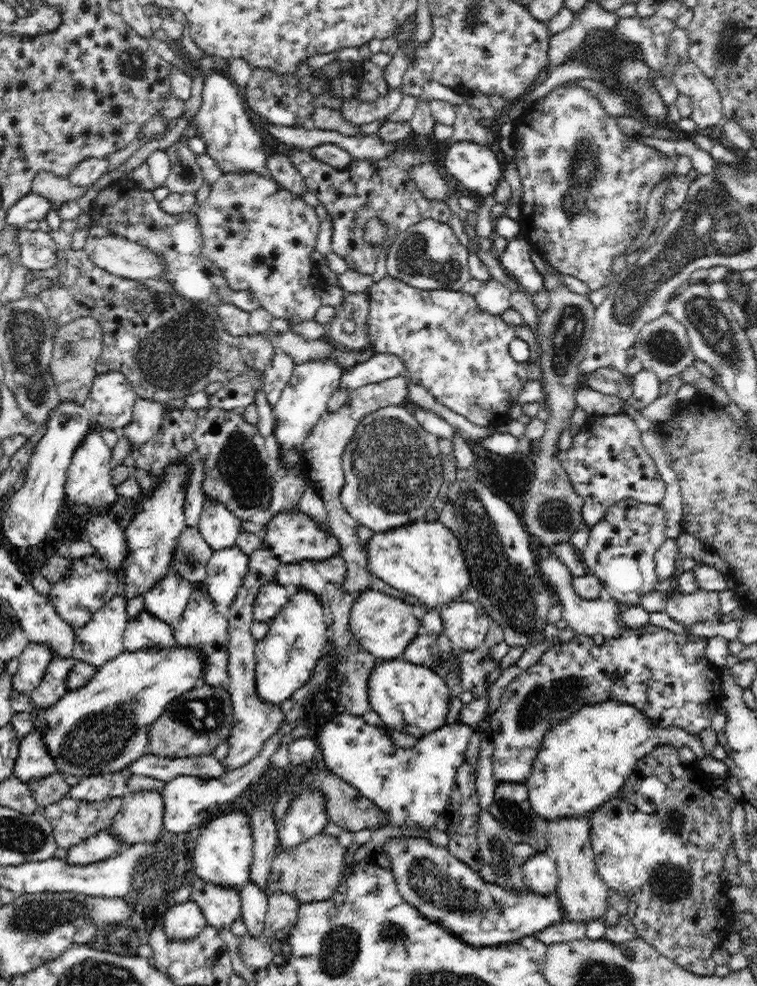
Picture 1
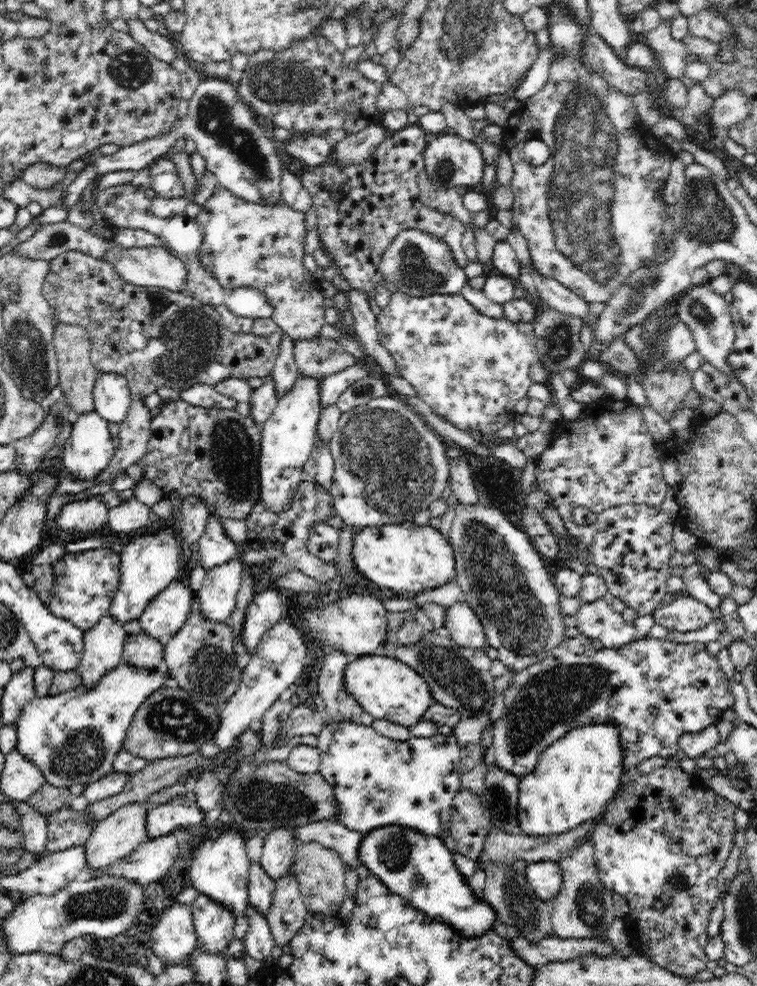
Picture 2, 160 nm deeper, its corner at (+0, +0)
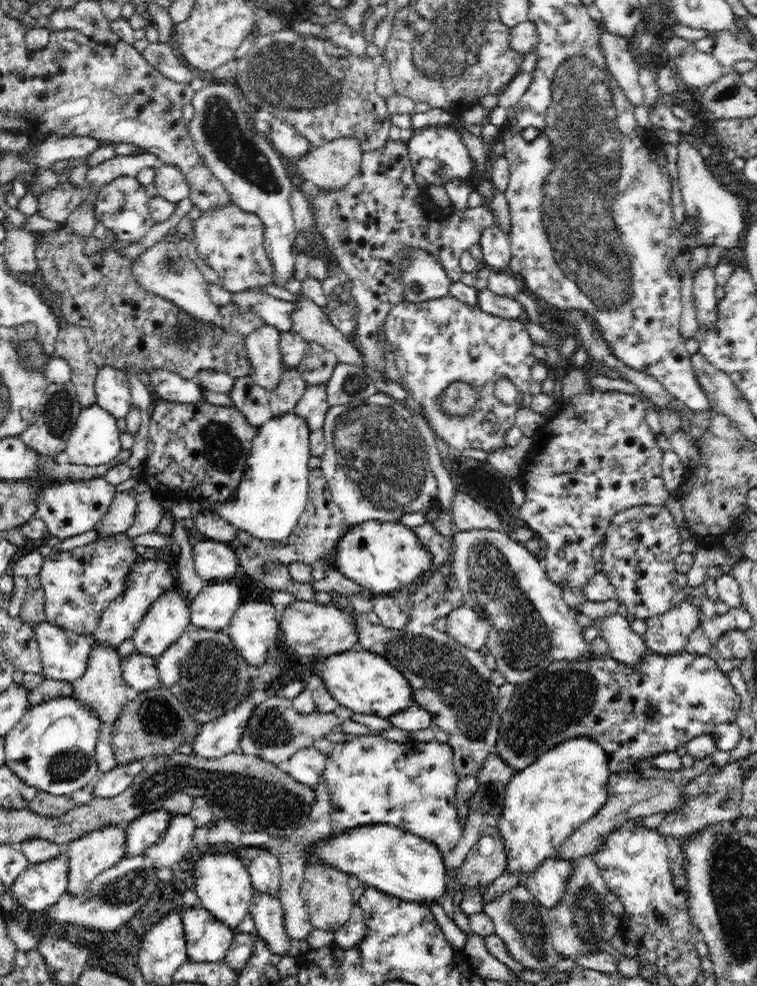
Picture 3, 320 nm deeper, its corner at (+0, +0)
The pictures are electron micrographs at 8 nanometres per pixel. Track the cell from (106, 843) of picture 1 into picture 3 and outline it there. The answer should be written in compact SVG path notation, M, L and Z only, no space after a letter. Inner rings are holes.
M64 852L52 860L32 864L16 878L11 887L13 897L22 905L29 914L47 914L49 908L54 906L60 897L66 893L68 882L68 861Z

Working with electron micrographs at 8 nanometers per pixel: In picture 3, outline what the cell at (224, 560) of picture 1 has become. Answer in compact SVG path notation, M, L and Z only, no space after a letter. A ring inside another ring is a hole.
M233 581L208 582L190 606L190 626L223 631L243 604L240 587Z

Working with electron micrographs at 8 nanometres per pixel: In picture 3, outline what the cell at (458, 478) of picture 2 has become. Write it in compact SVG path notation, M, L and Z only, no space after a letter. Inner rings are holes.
M459 492L451 500L452 522L458 531L480 529L484 531L502 531L502 522L492 510L476 502L464 492Z

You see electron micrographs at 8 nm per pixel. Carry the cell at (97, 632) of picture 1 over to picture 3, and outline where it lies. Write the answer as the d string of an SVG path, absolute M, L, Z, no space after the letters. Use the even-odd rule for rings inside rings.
M98 646L92 649L87 669L84 674L72 684L72 698L89 708L91 714L95 714L96 721L100 723L98 736L107 738L112 730L115 720L122 714L122 710L128 702L136 698L137 693L130 688L121 671L121 660L118 658L116 649Z

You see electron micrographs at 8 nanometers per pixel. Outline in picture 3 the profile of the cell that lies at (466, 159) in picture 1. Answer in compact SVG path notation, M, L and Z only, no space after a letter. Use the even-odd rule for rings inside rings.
M426 126L411 129L412 135L405 144L415 174L428 184L437 187L452 178L465 180L473 174L473 161L457 128L451 126Z

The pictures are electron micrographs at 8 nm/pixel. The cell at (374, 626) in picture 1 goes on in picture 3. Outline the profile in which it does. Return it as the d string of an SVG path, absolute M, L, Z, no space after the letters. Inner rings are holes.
M295 601L288 604L277 618L279 620L279 643L292 648L292 652L298 656L319 654L319 657L326 657L358 648L359 639L355 620L350 613L337 610L336 606Z

